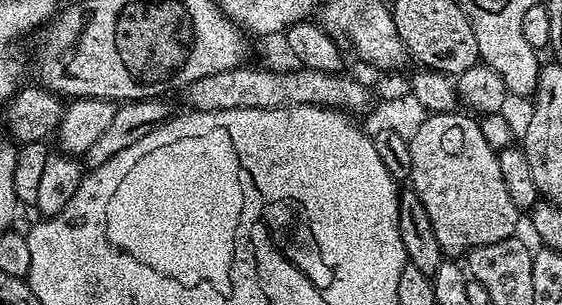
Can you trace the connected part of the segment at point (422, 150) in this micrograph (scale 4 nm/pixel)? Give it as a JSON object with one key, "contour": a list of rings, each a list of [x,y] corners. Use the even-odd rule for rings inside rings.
{"contour":[[[452,110],[426,114],[422,125],[408,140],[411,155],[408,182],[419,201],[423,201],[427,217],[431,217],[431,229],[435,229],[442,252],[449,257],[461,257],[479,245],[491,245],[495,241],[514,238],[518,234],[519,208],[515,201],[511,201],[511,193],[507,193],[503,173],[499,173],[497,151],[489,144],[487,137],[483,137],[480,122],[476,118],[473,120],[472,114],[453,114]]]}

